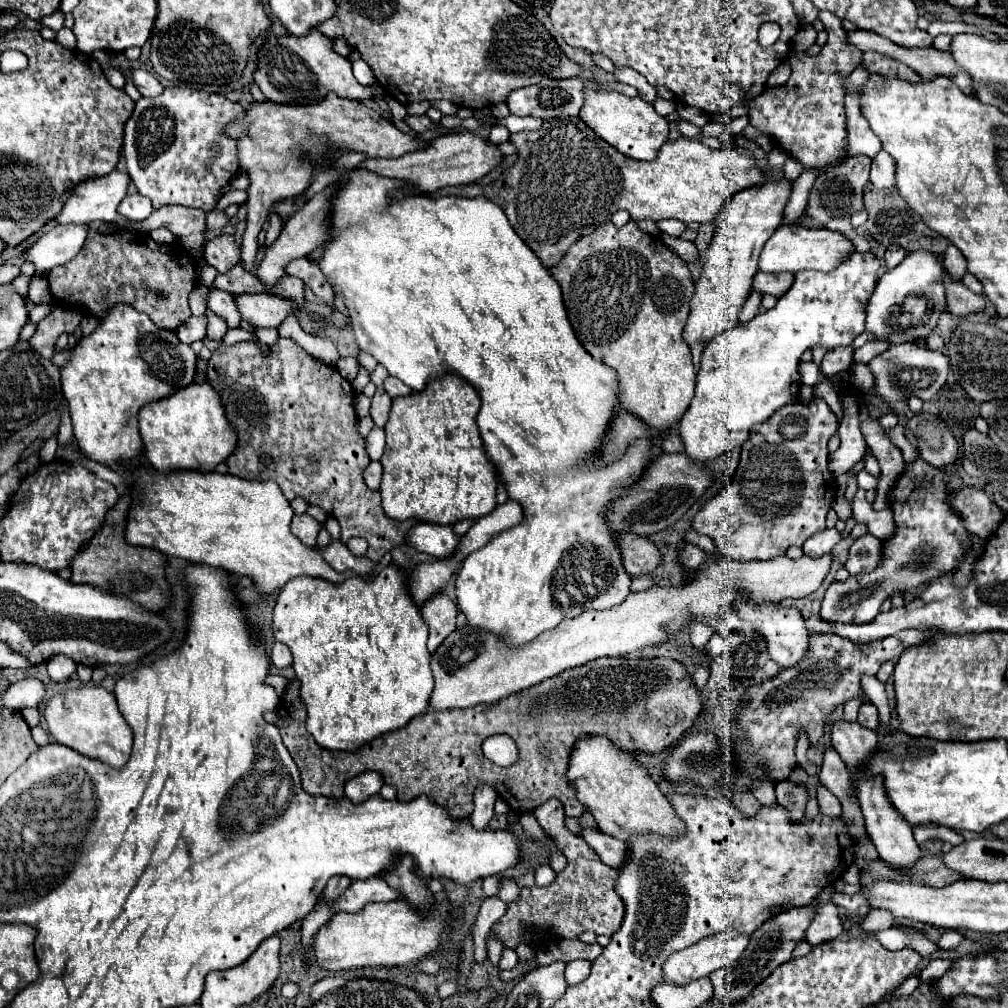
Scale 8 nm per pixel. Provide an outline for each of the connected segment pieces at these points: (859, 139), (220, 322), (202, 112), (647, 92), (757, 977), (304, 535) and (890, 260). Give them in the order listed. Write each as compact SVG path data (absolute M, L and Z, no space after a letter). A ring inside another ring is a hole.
M845 96L845 112L847 112L847 148L845 148L845 156L859 156L865 154L869 158L873 158L879 150L879 138L871 132L867 120L863 120L861 112L859 112L859 104L855 104L855 100L851 100L851 96Z
M207 310L205 316L207 316L207 336L213 340L221 340L225 336L225 332L229 330L229 326L225 324L223 318L215 316L215 312L211 312L211 310Z
M169 86L155 98L139 98L135 102L133 114L125 124L123 136L123 156L137 192L149 196L153 208L161 208L165 204L181 204L189 208L213 210L215 196L239 170L239 166L235 164L235 140L223 136L223 126L243 112L245 108L241 108L237 102L225 100L219 94L207 94L179 86Z
M617 66L617 68L613 70L613 76L615 76L615 80L621 82L621 84L631 84L631 86L635 86L635 88L639 90L639 94L643 94L643 98L645 98L647 102L653 104L653 102L657 100L657 92L655 92L655 88L645 80L645 76L641 76L641 74L635 72L633 68Z
M809 904L803 908L791 908L787 912L781 912L779 916L773 916L771 920L763 922L757 932L751 934L749 944L745 948L745 952L741 954L741 958L735 964L727 964L719 970L715 970L709 978L713 982L713 998L717 1000L743 1000L751 988L755 988L755 984L759 984L761 980L765 980L767 974L771 974L779 964L785 964L787 960L791 960L791 952L795 950L795 946L799 942L805 940L805 932L811 926L813 918L817 916L817 906Z
M307 514L293 516L293 520L291 520L291 532L295 536L299 536L299 540L307 546L315 546L319 530L321 530L321 524L317 520L313 520L311 516L307 516Z
M891 244L891 246L887 248L885 256L887 256L887 268L895 268L895 266L907 256L907 252L905 252L905 248L901 248L901 246L897 246L897 244Z

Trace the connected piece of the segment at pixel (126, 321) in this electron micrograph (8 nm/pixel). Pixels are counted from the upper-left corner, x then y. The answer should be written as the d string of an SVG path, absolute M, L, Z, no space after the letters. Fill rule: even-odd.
M115 304L107 308L97 328L89 336L81 336L79 342L69 348L69 362L61 366L61 390L69 406L73 420L73 434L81 452L105 466L113 466L119 460L133 460L143 452L143 442L137 430L137 412L151 400L173 394L193 382L197 356L191 346L181 344L171 330L157 328L147 314L135 312L129 304Z

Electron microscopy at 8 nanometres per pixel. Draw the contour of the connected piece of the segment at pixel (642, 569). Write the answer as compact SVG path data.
M627 532L615 534L615 542L619 544L623 568L629 572L631 578L651 574L661 562L659 550L643 536L631 536Z

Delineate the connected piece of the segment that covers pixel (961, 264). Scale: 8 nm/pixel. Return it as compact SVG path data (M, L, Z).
M949 246L945 256L943 256L943 266L955 276L955 278L961 278L967 270L967 260L961 256L961 252L955 248L955 246Z

